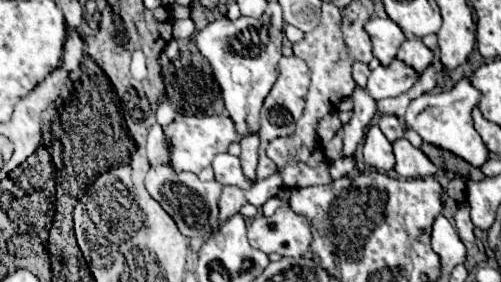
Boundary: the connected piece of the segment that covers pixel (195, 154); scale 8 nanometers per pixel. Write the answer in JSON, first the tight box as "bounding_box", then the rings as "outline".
{"bounding_box":[164,114,240,174],"outline":[[[178,114],[176,120],[164,128],[166,140],[172,144],[172,166],[176,170],[188,170],[198,174],[202,168],[208,168],[218,152],[226,152],[232,142],[238,142],[240,136],[230,120],[230,116],[220,114],[220,116],[182,116]]]}

